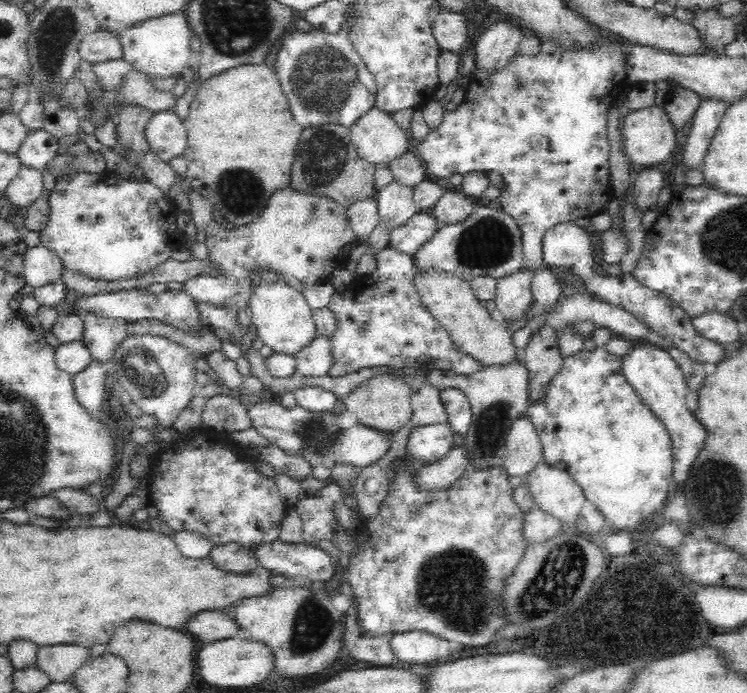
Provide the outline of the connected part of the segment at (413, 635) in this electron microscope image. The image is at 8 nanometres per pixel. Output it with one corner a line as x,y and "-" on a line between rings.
420,629
393,633
390,644
396,660
416,664
440,663
440,660
446,660
450,656
450,648
454,648
452,642
444,637

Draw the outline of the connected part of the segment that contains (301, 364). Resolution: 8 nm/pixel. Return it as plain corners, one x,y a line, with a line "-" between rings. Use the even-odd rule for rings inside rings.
314,335
291,356
296,370
304,376
324,376
332,362
331,342
327,336

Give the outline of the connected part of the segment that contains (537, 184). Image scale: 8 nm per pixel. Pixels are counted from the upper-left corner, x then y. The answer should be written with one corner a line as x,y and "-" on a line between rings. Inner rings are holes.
534,32
531,34
534,40
538,40
538,50
532,56
524,56
517,53
508,60
506,66
498,69
476,67
472,76
469,78
469,86
466,95
454,111
447,111
444,119
438,128
432,129
428,137
422,144
414,147
416,154
426,162
429,172
438,178
446,178
450,173
460,172
460,174
468,174
471,172
496,172
502,176
506,183
506,190
502,192
496,202
496,205
516,219
516,223
520,227
521,232
521,251
522,260
520,261
519,271
533,273
535,269
545,264
543,255
543,236
545,232
552,228
553,224
560,221
576,220
582,217
592,217
604,210
613,199
612,184
610,183
610,142
608,141
608,112
610,108
620,102
622,97
622,88
626,86
628,81
629,59
631,58
620,44
606,35
596,35
588,39
580,46
565,46
556,35
539,34

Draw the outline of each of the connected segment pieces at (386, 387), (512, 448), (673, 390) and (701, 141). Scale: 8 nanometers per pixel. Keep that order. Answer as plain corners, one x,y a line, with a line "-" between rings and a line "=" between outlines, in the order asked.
388,373
374,374
368,380
356,384
348,394
340,397
346,410
353,413
360,423
382,431
394,431
410,420
410,387
396,376
=
520,416
505,436
503,468
510,476
525,477
543,460
543,448
534,423
=
635,340
631,343
632,346
622,356
619,356
622,374
668,431
673,452
673,477
678,483
684,480
684,472
688,472
692,464
692,456
696,456
696,452
700,450
700,440
704,436
696,420
692,420
692,412
686,404
687,385
681,371
682,365
672,358
670,351
658,348
651,342
=
704,99
700,108
696,110
692,130
682,150
682,162
688,172
704,168
704,160
708,156
712,138
716,135
721,116
727,108
728,104

